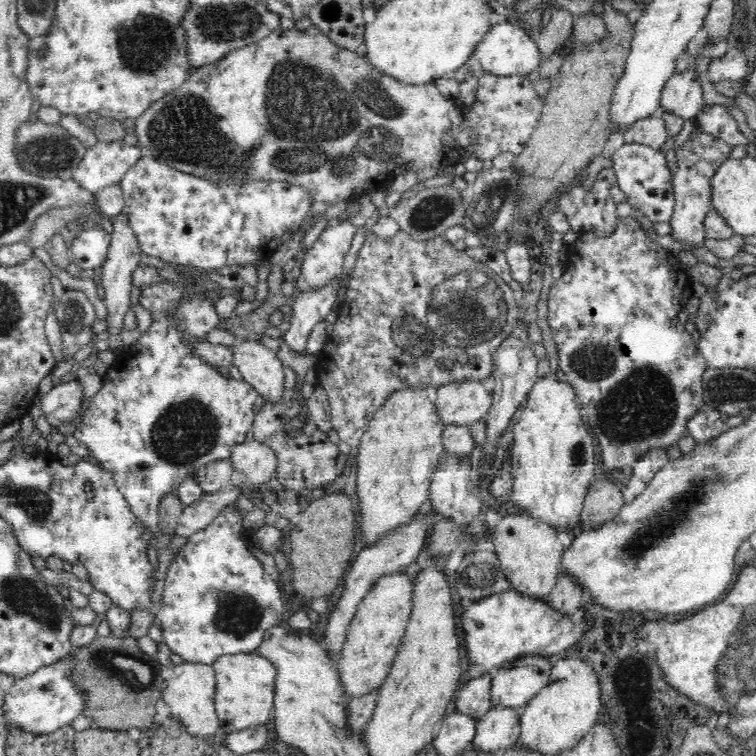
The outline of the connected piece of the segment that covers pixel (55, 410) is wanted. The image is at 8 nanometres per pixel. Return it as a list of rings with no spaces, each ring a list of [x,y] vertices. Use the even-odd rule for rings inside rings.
[[[78,380],[60,383],[40,397],[53,427],[72,424],[82,414],[84,386]]]

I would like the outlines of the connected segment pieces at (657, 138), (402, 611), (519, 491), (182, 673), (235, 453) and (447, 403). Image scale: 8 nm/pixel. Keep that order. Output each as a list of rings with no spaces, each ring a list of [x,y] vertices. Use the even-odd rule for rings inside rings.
[[[660,115],[638,120],[636,124],[632,124],[624,132],[624,136],[625,142],[628,144],[640,143],[642,145],[656,147],[657,149],[662,148],[664,142],[669,138],[665,120]]]
[[[404,570],[381,576],[358,605],[356,614],[347,628],[340,650],[341,658],[337,663],[349,697],[369,693],[380,687],[388,676],[413,610],[413,586],[414,583]]]
[[[547,373],[532,385],[514,421],[514,446],[510,456],[514,488],[510,490],[507,504],[509,510],[542,518],[542,521],[550,523],[557,530],[577,530],[586,493],[592,481],[596,479],[596,444],[588,428],[584,426],[585,414],[584,403],[571,382],[560,380],[556,374]]]
[[[188,662],[173,667],[173,675],[165,681],[161,697],[168,704],[172,717],[178,717],[188,731],[200,737],[211,737],[221,728],[215,707],[216,669],[213,663]]]
[[[256,439],[248,440],[248,442],[244,441],[233,446],[230,457],[232,463],[234,463],[234,468],[241,471],[246,478],[245,480],[255,486],[270,481],[277,468],[276,451],[272,450],[271,446],[266,446],[263,442]]]
[[[482,379],[449,382],[432,390],[439,414],[448,424],[472,425],[485,420],[490,413],[493,393]]]

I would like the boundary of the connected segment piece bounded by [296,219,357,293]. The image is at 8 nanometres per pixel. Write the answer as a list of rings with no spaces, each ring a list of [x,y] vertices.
[[[344,219],[330,223],[323,230],[301,262],[301,274],[296,279],[297,293],[328,286],[328,282],[340,276],[356,230],[352,222]]]

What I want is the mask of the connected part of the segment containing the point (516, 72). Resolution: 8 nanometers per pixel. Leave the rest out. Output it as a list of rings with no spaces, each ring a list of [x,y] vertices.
[[[508,22],[492,26],[476,48],[474,56],[480,62],[480,66],[485,73],[496,77],[528,77],[534,70],[540,68],[538,62],[542,62],[542,54],[540,54],[535,36]]]

